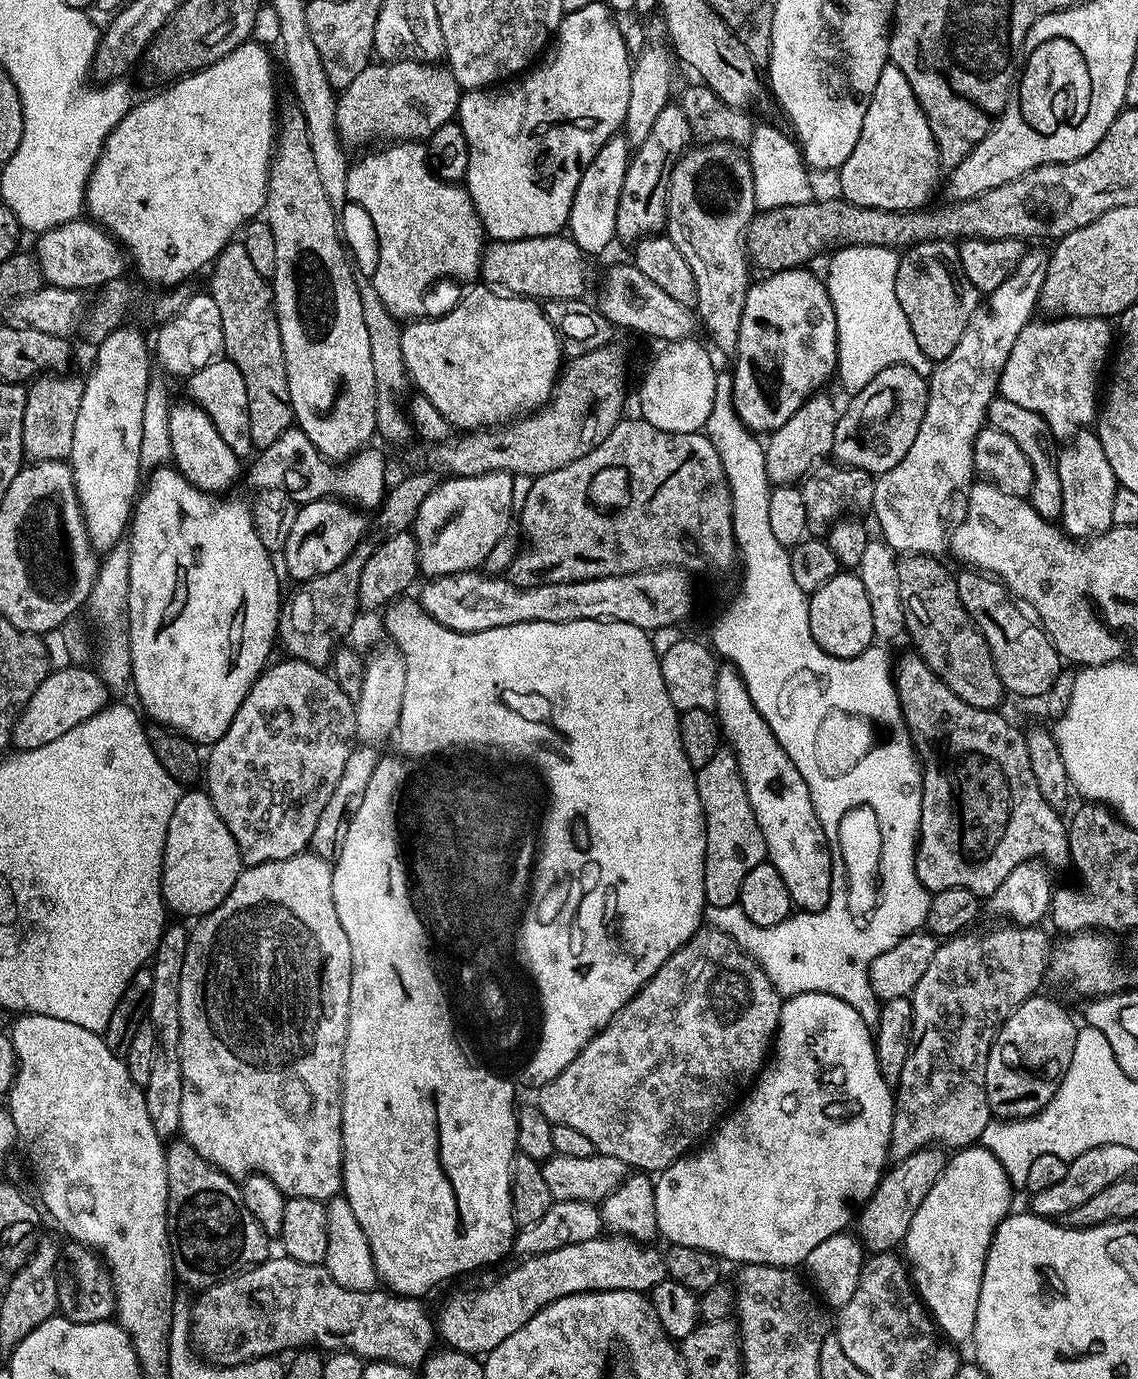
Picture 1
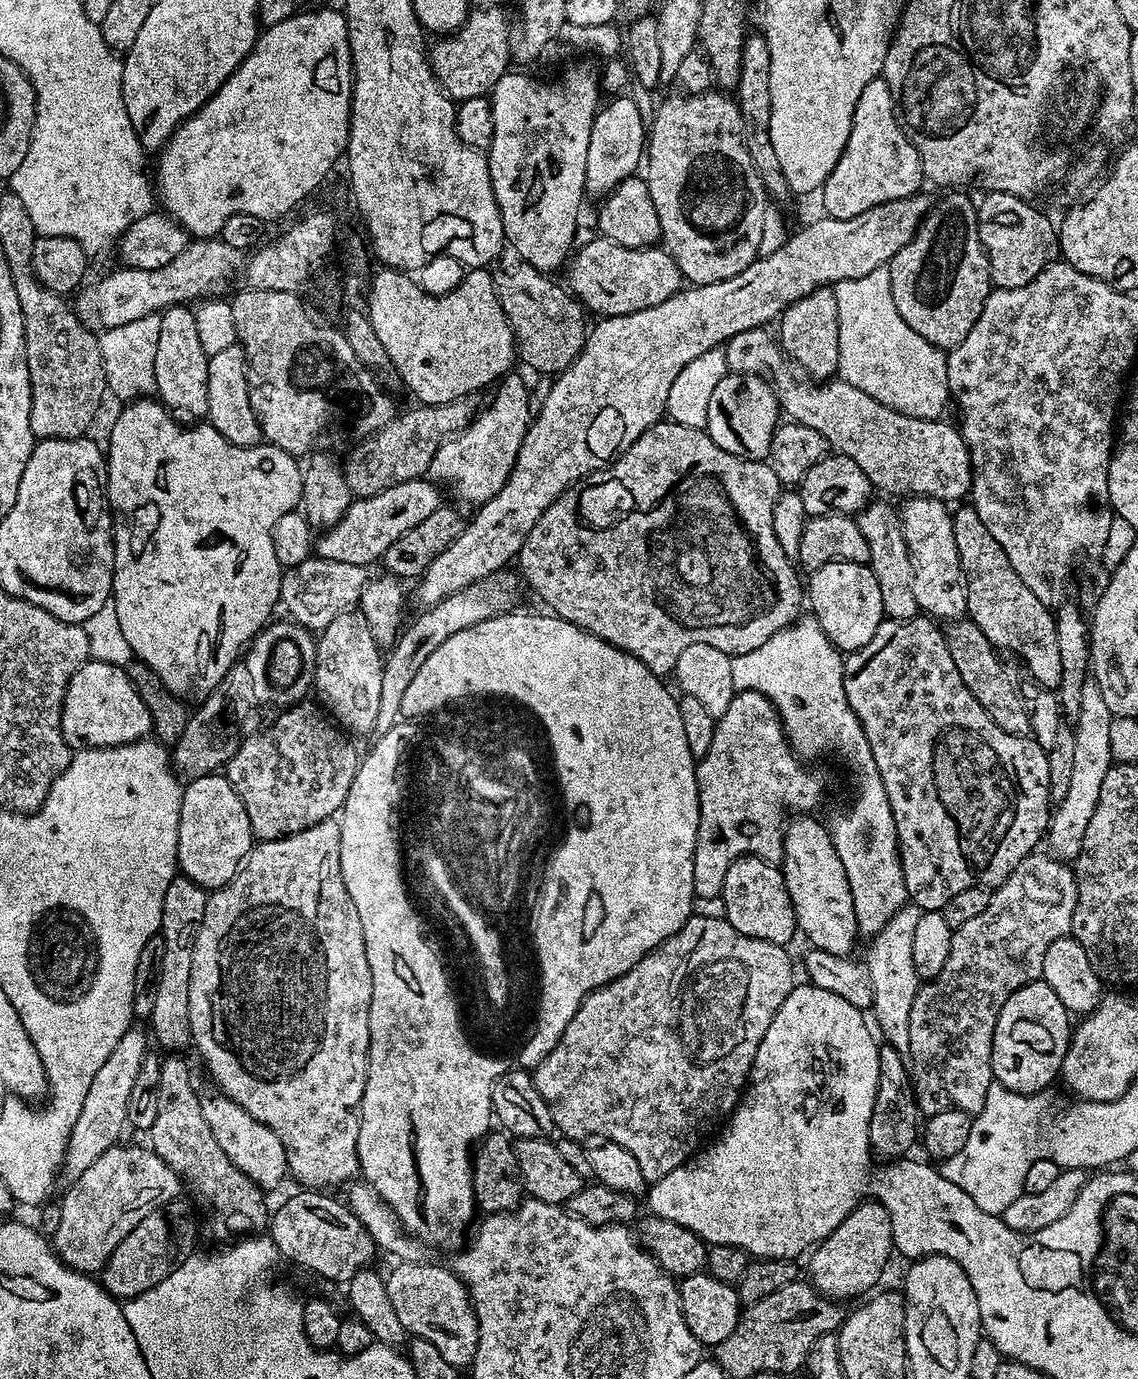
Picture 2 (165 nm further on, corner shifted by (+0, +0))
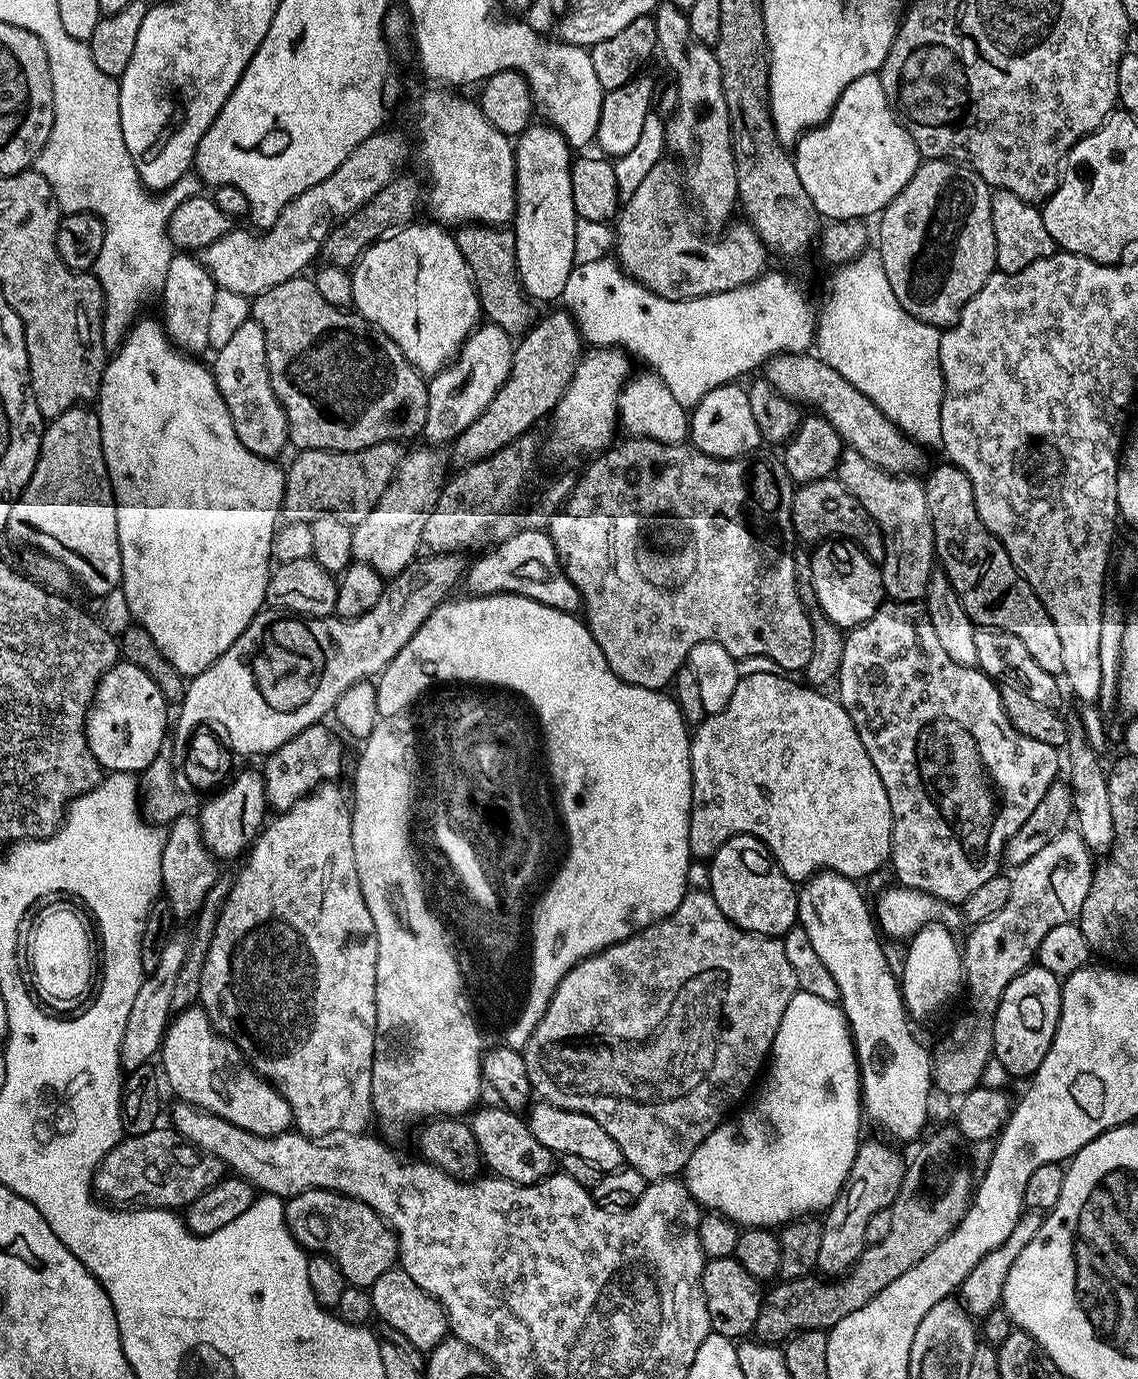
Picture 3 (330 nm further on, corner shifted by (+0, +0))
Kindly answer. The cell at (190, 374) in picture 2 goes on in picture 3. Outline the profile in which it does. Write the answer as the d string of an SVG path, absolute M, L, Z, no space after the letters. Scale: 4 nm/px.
M174 255L166 273L165 286L162 289L162 297L164 296L162 323L169 340L179 351L185 354L200 354L196 352L207 353L209 351L210 310L214 307L214 294L217 290L217 284L211 273L195 255Z

